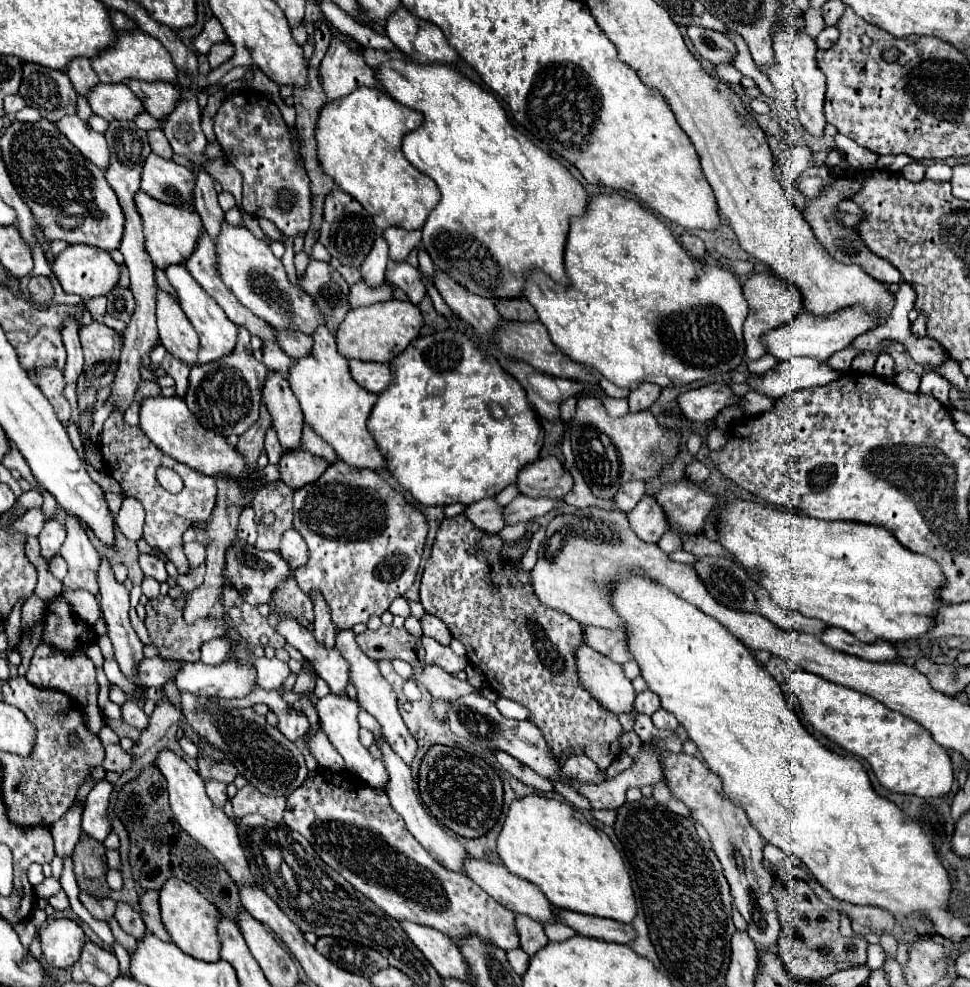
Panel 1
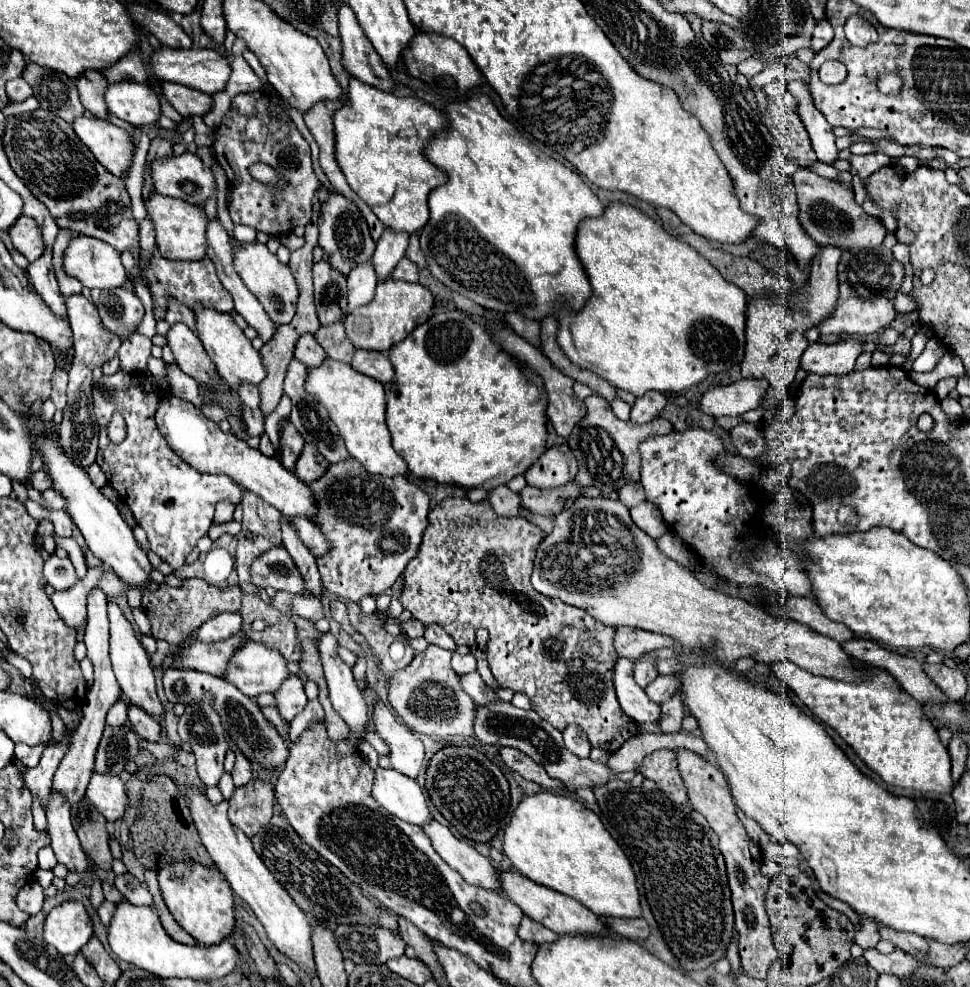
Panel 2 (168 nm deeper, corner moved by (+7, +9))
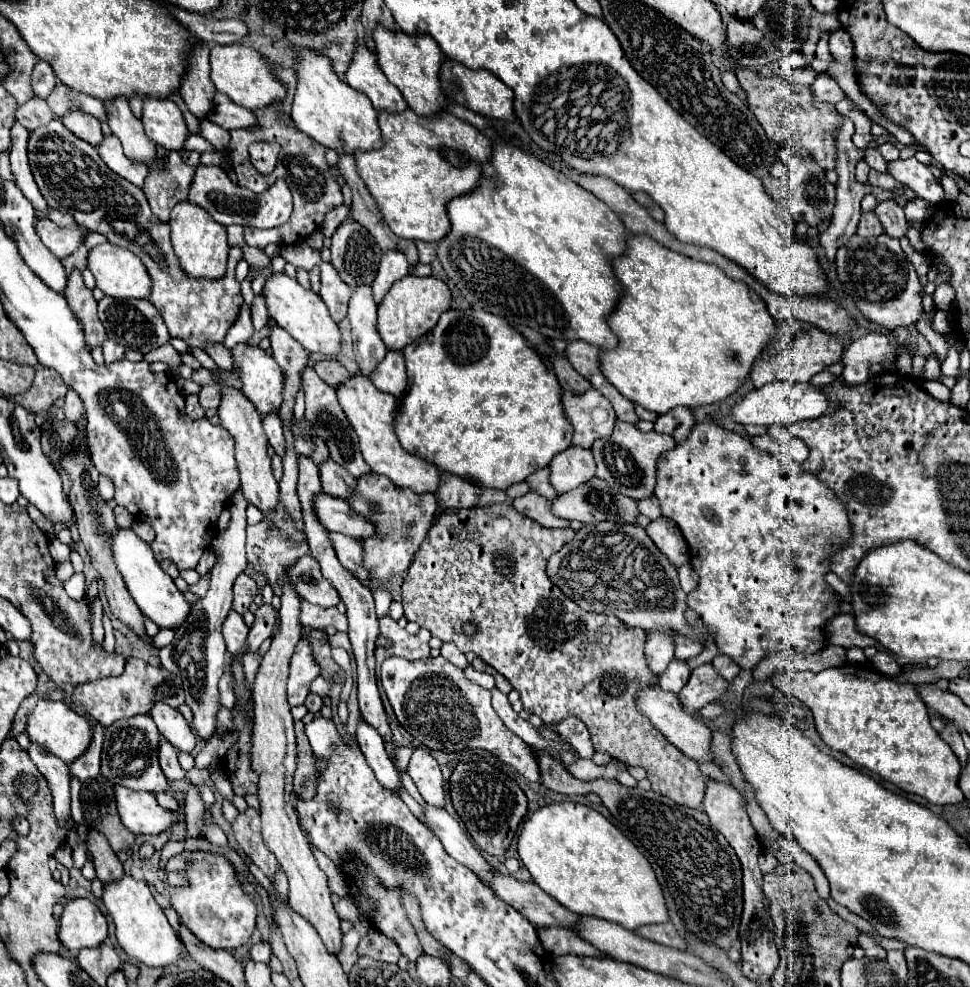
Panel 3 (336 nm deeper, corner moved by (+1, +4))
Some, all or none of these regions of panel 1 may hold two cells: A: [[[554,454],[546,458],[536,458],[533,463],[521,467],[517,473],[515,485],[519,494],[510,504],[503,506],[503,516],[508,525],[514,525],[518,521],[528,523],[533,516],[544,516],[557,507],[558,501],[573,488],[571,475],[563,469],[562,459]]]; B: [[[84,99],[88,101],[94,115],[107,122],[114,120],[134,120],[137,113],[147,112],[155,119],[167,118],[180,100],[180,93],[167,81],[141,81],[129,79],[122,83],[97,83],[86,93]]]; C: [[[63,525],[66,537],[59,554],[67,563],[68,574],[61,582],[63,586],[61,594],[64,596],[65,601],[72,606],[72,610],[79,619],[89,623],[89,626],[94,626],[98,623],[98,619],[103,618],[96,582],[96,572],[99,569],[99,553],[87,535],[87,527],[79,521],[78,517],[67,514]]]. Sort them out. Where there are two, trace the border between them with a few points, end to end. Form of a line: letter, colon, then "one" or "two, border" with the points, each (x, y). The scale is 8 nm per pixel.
A: two, border (519, 494), (530, 497), (549, 497), (557, 501)
B: two, border (124, 84), (137, 96), (145, 111)
C: two, border (63, 589), (85, 589), (98, 598)

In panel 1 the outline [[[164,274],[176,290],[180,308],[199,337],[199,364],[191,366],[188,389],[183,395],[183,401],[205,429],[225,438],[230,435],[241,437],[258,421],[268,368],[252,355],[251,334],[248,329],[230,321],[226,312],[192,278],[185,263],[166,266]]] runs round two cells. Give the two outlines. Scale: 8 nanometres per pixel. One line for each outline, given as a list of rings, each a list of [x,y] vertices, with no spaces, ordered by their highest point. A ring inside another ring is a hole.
[[[185,263],[168,265],[164,269],[164,274],[168,278],[170,285],[176,290],[177,300],[180,302],[180,308],[184,311],[188,321],[194,327],[199,337],[199,348],[197,359],[199,364],[216,362],[220,357],[233,352],[237,341],[237,326],[230,321],[230,318],[215,304],[214,299],[204,291],[198,282],[192,278]]]
[[[237,326],[237,341],[233,352],[220,357],[216,362],[191,366],[183,401],[205,429],[221,437],[241,437],[259,418],[268,368],[252,355],[250,337],[248,329]]]

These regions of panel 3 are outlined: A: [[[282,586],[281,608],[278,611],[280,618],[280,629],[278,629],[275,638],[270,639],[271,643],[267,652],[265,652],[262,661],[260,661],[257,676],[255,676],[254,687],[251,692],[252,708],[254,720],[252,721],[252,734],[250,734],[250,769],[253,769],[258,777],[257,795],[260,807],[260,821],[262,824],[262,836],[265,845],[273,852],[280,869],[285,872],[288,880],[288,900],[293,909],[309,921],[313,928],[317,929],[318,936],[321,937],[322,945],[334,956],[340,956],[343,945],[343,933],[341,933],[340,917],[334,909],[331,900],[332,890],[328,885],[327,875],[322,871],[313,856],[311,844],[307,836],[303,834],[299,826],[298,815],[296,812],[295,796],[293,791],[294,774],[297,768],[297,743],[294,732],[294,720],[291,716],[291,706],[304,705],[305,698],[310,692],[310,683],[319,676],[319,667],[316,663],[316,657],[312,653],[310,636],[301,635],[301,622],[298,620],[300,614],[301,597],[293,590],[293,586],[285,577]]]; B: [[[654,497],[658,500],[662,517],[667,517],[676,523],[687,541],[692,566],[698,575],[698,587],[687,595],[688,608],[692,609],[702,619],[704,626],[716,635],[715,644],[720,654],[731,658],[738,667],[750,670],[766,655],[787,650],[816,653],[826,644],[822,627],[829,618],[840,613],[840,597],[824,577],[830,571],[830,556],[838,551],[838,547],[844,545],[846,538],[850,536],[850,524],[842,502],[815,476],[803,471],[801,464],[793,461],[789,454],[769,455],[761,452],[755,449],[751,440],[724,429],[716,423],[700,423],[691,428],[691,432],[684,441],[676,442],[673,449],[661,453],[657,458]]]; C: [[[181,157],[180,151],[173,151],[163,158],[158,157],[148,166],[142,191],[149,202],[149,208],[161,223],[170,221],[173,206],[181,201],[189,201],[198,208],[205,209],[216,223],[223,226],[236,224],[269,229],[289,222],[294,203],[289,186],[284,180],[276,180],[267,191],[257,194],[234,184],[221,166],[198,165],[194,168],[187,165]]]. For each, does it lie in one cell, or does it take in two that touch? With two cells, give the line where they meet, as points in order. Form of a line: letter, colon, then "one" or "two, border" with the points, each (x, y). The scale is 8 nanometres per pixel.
A: two, border (302, 636), (294, 644), (287, 667), (285, 700), (290, 706)
B: one
C: two, border (194, 168), (185, 194), (186, 200)

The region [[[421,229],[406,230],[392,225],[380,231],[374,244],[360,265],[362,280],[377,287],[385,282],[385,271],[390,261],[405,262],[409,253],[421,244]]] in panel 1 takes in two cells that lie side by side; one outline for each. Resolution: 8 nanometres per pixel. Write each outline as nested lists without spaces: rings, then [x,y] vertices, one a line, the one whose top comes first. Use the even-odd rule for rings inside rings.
[[[392,225],[380,231],[387,242],[391,261],[405,262],[409,253],[416,251],[421,244],[421,229],[406,230],[401,226]]]
[[[382,234],[375,237],[374,244],[360,265],[359,270],[362,280],[367,285],[377,287],[385,282],[385,271],[390,262],[389,248],[387,242],[383,240]]]

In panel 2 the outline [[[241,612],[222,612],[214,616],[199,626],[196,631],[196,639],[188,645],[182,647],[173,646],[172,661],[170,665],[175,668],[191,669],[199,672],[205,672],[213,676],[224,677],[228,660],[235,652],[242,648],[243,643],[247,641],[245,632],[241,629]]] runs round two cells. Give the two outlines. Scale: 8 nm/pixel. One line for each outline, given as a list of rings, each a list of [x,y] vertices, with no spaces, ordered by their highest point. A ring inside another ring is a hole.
[[[222,612],[199,626],[196,639],[200,642],[217,642],[231,637],[241,629],[241,612]]]
[[[239,630],[231,637],[217,642],[200,642],[195,639],[182,647],[173,646],[170,665],[175,668],[191,669],[224,677],[228,660],[239,648],[242,648],[247,639],[245,632]]]

